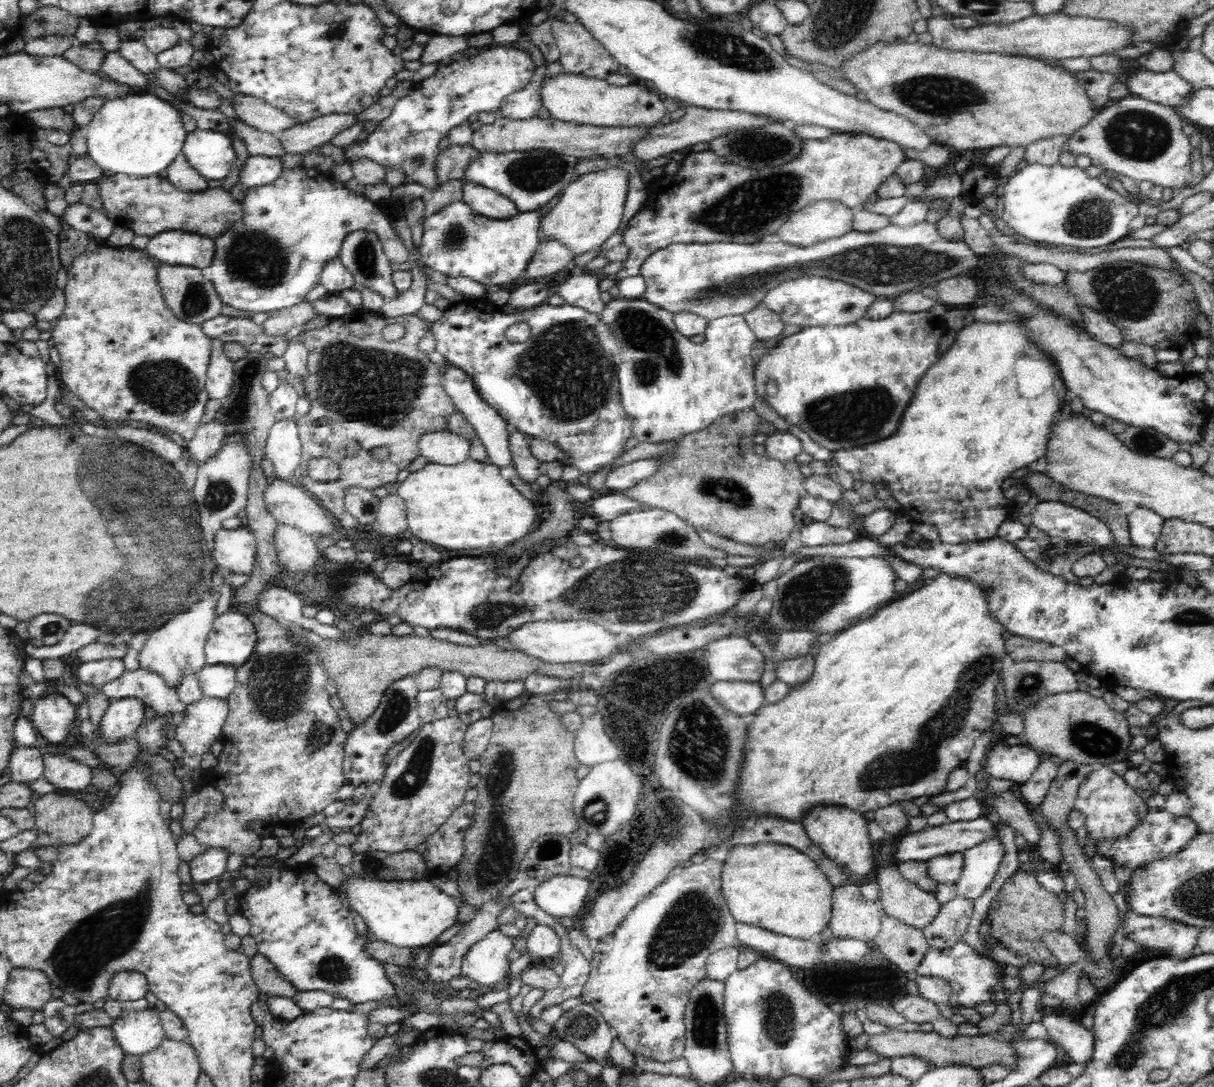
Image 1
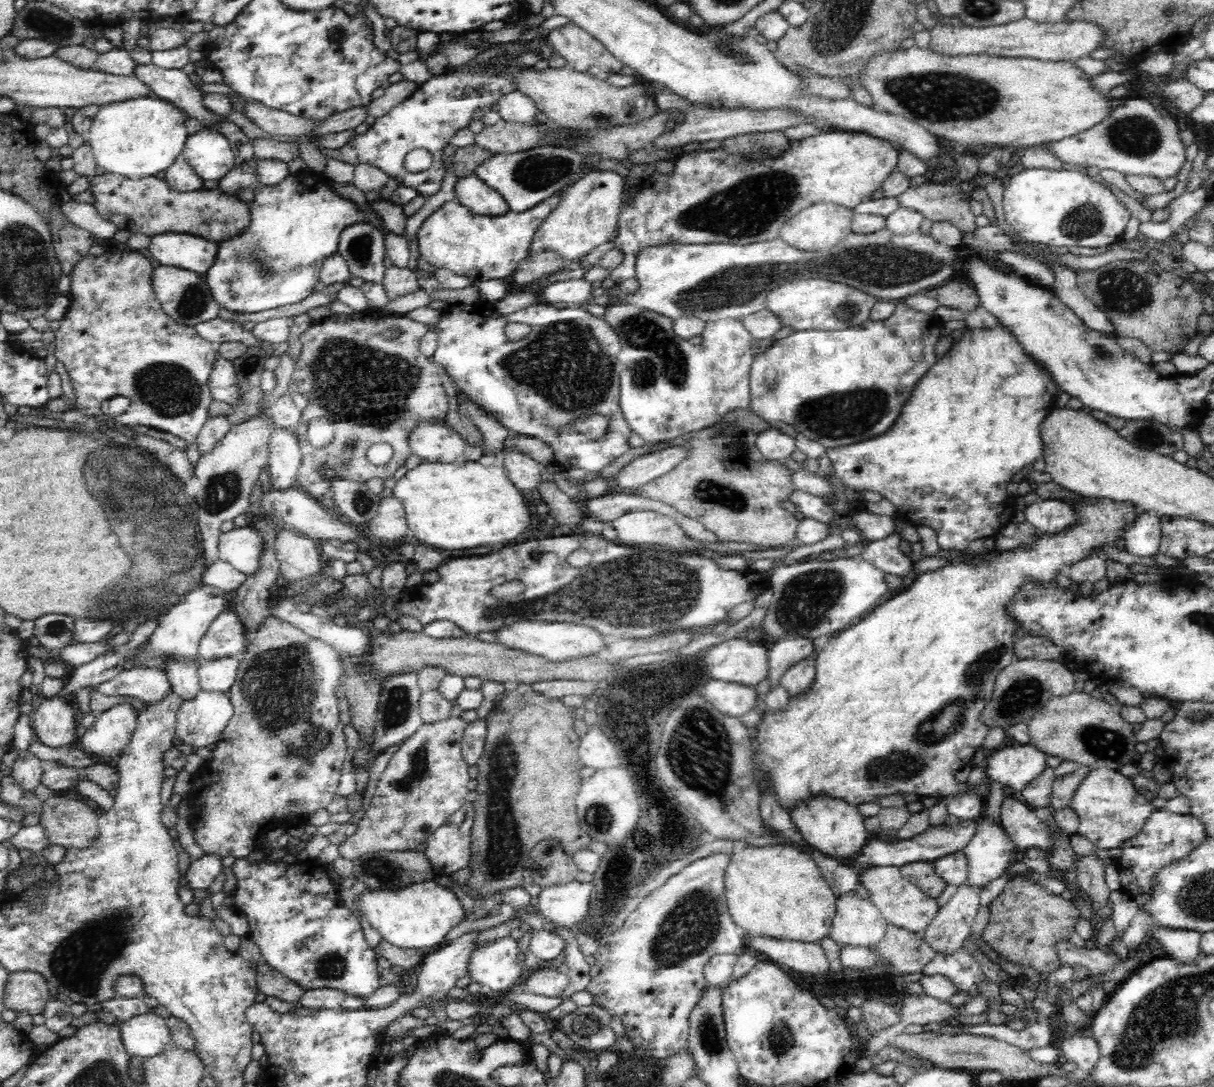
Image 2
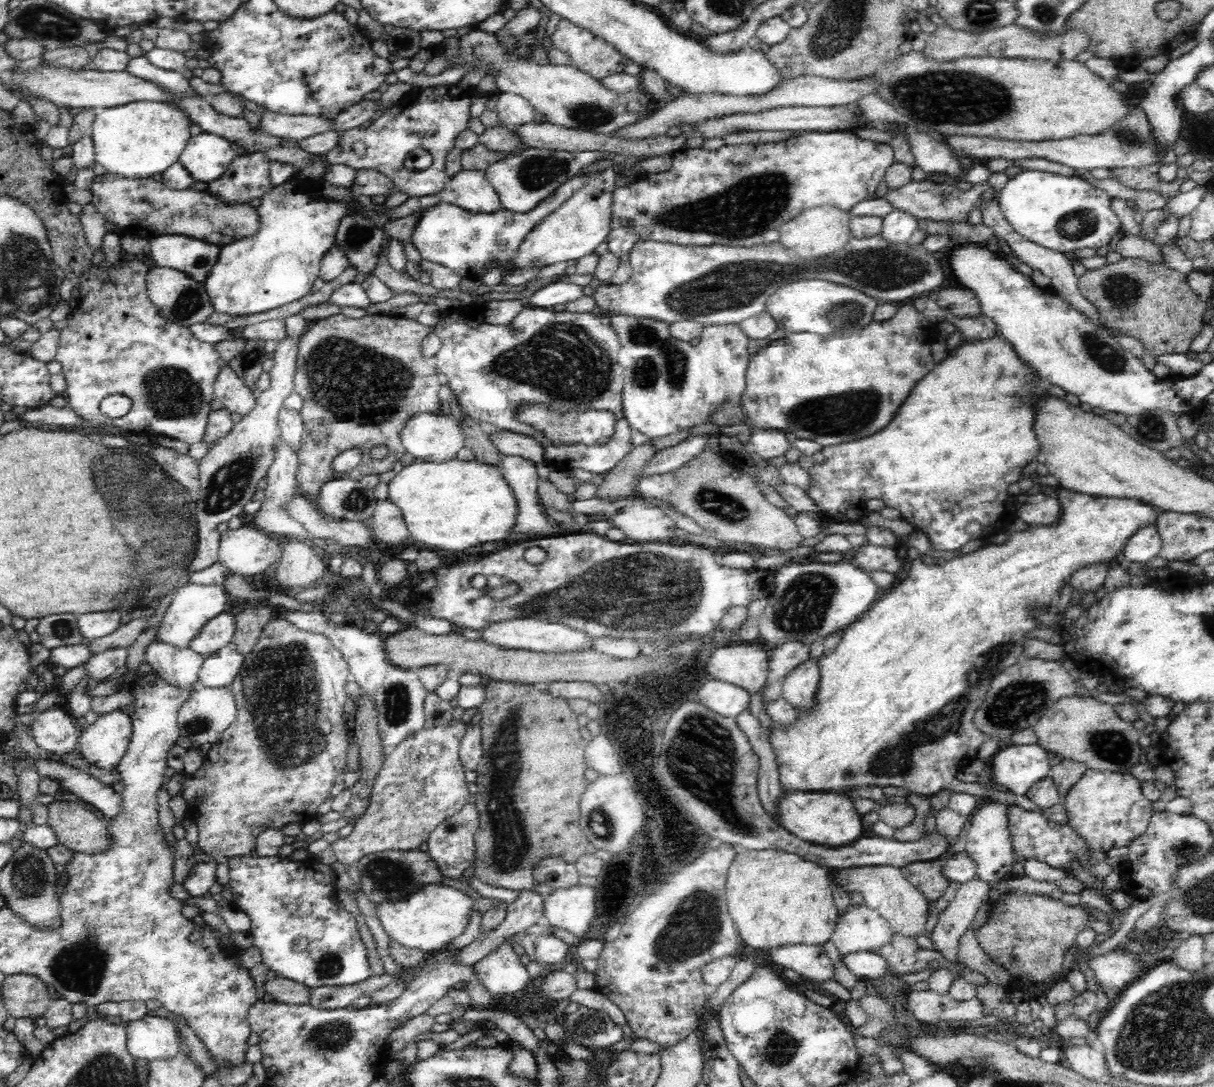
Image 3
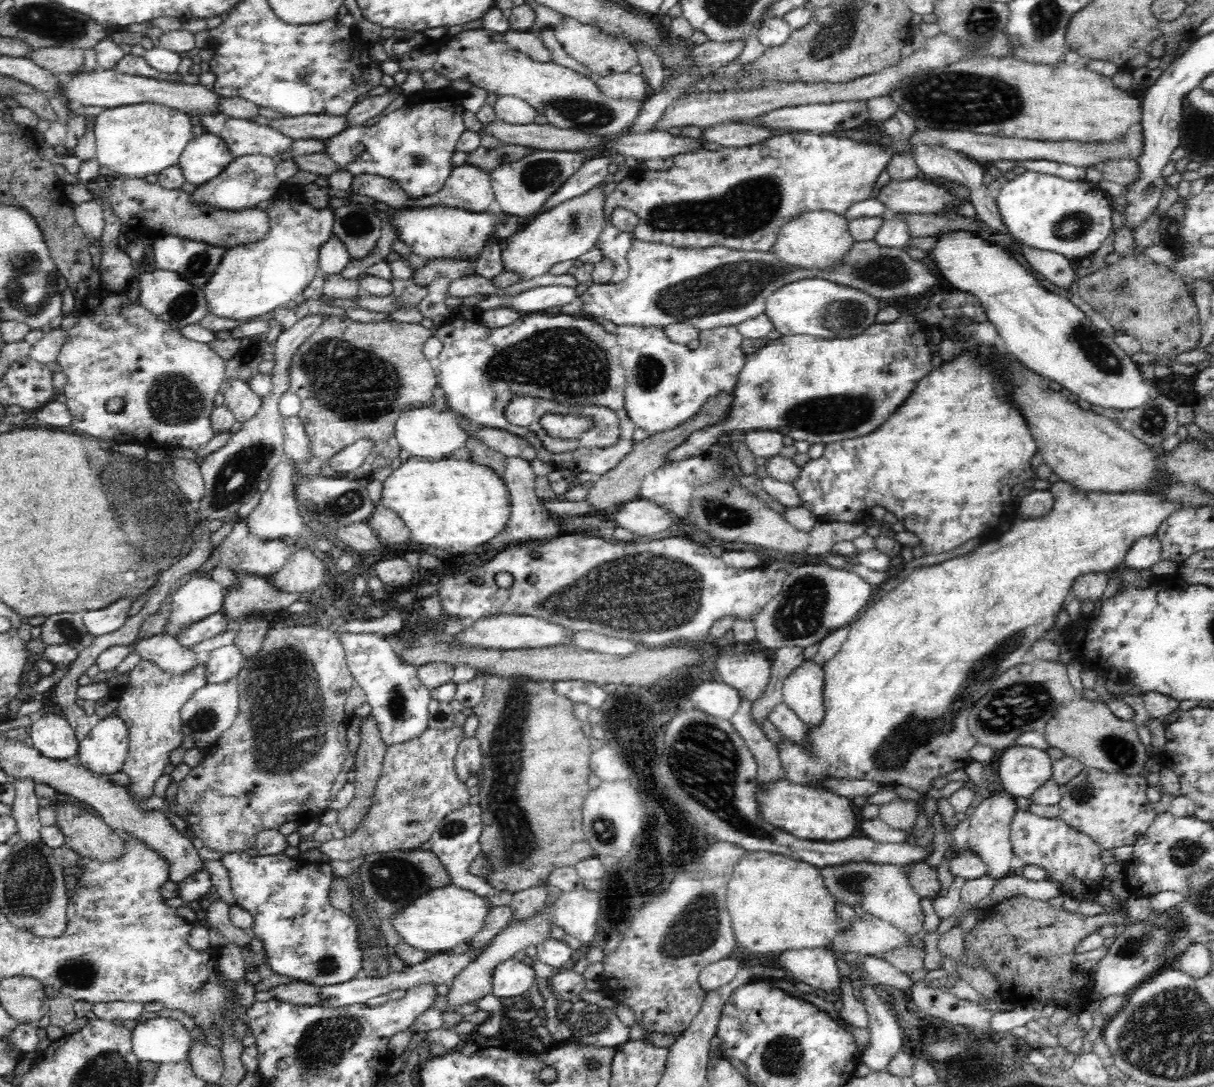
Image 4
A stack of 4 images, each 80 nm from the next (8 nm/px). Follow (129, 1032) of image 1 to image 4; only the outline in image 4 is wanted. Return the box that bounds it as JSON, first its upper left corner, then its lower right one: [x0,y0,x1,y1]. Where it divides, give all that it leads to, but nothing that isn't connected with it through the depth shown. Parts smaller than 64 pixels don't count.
[131,1016,193,1063]

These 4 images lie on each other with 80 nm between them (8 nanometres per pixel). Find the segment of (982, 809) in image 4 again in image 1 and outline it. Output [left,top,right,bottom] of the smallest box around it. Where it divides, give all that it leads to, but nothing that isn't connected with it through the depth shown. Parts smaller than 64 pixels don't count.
[954,835,1004,901]

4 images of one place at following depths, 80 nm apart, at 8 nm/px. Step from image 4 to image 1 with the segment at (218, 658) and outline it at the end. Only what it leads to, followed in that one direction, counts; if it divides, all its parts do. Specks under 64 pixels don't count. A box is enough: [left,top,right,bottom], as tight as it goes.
[197,664,237,699]

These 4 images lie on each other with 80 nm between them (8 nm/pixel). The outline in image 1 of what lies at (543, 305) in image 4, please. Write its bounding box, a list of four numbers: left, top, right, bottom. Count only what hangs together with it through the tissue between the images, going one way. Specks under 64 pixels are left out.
[554,271,605,314]

